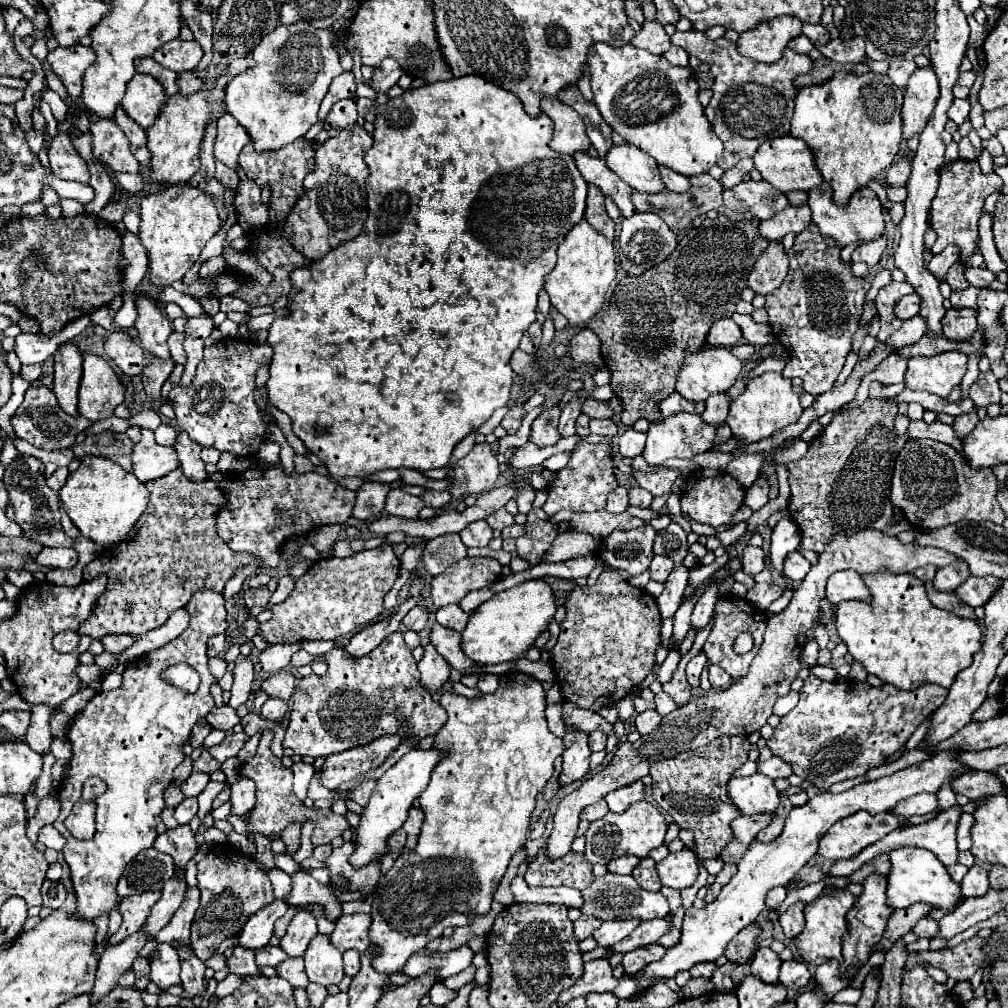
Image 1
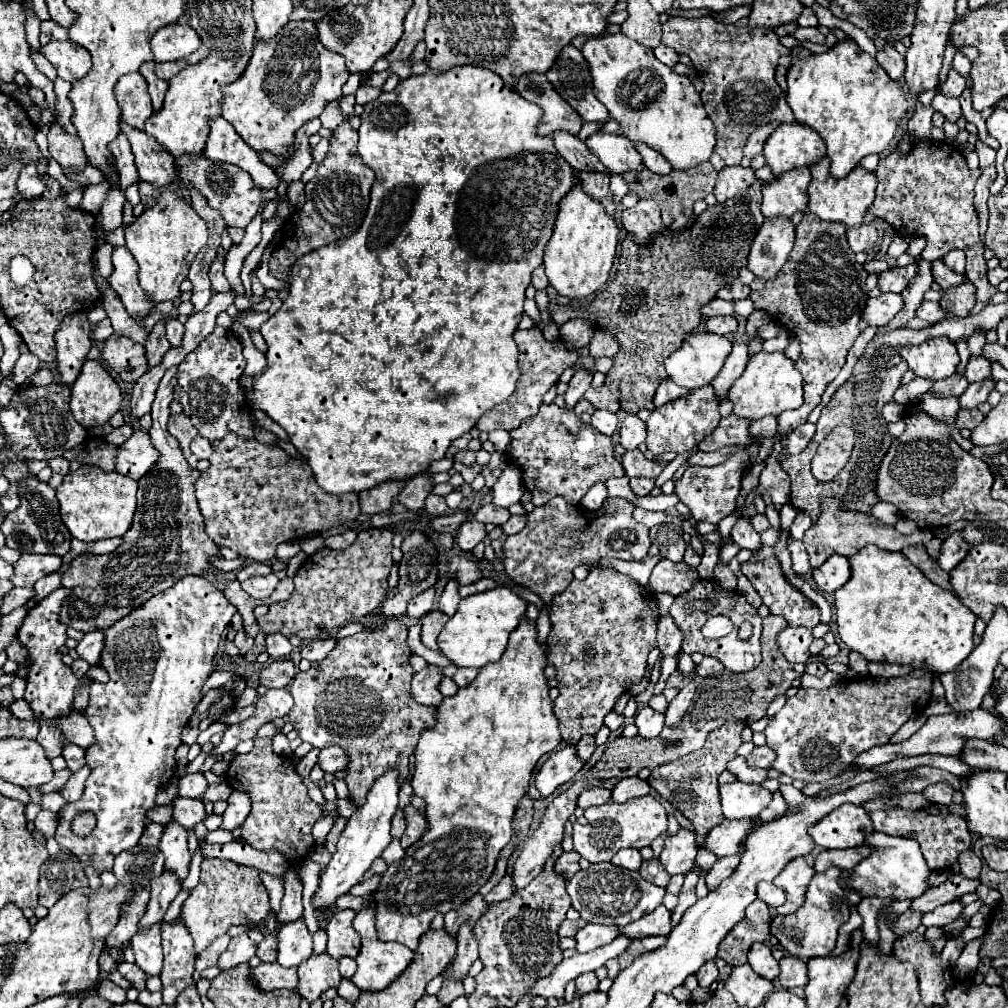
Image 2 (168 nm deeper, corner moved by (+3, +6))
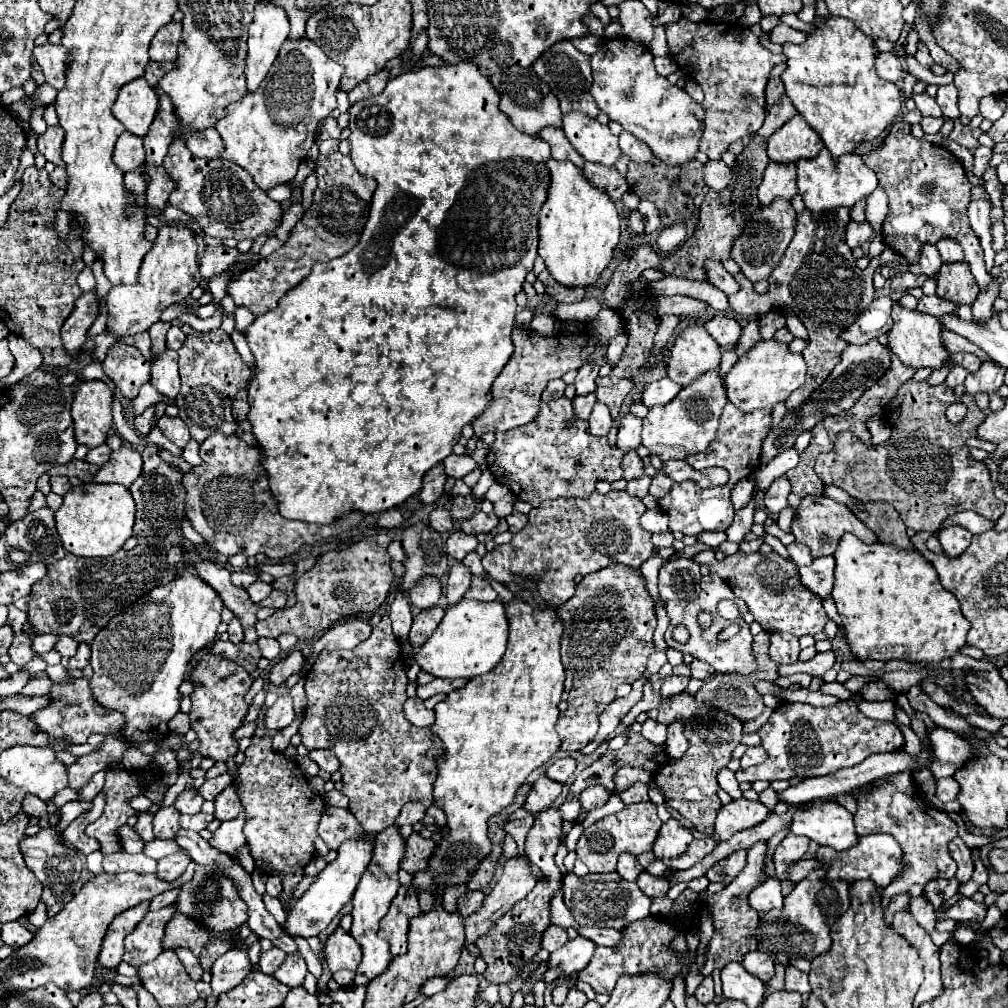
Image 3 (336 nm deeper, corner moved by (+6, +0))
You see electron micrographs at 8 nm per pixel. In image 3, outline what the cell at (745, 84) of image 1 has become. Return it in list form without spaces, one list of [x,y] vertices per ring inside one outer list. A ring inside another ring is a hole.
[[[680,18],[678,22],[666,24],[664,28],[672,58],[704,90],[702,106],[706,110],[706,120],[704,120],[704,134],[700,138],[700,150],[710,160],[718,160],[720,154],[726,152],[728,144],[760,130],[766,116],[764,88],[770,70],[776,64],[784,62],[786,58],[784,54],[768,52],[758,42],[758,36],[754,36],[748,28],[740,28],[734,24],[730,26],[718,20],[690,22],[688,18]],[[720,68],[728,70],[728,74],[732,70],[732,76],[716,76]]]

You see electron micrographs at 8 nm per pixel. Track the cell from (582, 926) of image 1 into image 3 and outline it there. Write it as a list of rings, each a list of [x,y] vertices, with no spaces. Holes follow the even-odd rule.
[[[548,926],[542,934],[542,948],[548,952],[554,952],[556,948],[564,946],[564,942],[568,940],[568,934],[564,928],[556,928],[556,926]]]

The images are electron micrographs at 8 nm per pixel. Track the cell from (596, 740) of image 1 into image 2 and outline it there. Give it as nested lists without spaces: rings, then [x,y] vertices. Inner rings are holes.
[[[583,736],[579,742],[577,742],[577,754],[581,760],[589,760],[591,754],[595,752],[597,744],[595,744],[595,736]]]

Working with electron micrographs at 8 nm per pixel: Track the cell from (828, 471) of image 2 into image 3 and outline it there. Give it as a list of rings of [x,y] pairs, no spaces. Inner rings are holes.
[[[926,380],[904,382],[894,400],[888,406],[888,422],[892,428],[892,436],[880,444],[880,446],[864,446],[852,432],[840,432],[836,434],[834,448],[830,452],[822,452],[816,458],[816,474],[824,484],[834,484],[844,488],[850,496],[862,500],[862,502],[874,502],[884,500],[892,504],[898,512],[902,522],[908,528],[914,528],[916,532],[936,532],[942,522],[962,510],[974,510],[990,520],[998,520],[1004,512],[1004,504],[994,496],[994,486],[990,482],[990,472],[984,462],[976,462],[970,458],[970,448],[966,444],[968,438],[976,438],[976,428],[984,422],[984,414],[976,406],[974,398],[970,394],[956,396],[952,388],[946,384],[932,386]],[[952,402],[964,402],[968,406],[968,414],[962,424],[950,424],[946,420],[946,408]]]

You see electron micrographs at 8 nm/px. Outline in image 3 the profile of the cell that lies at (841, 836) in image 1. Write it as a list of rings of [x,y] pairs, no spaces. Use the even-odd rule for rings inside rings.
[[[834,800],[810,802],[804,812],[792,816],[790,830],[834,850],[848,850],[858,842],[852,814]]]

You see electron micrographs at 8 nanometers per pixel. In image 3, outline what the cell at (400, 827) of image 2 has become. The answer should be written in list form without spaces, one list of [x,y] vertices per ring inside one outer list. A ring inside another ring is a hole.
[[[408,802],[408,804],[402,808],[400,816],[396,818],[396,824],[398,824],[398,826],[404,826],[404,824],[410,824],[410,826],[412,826],[412,824],[420,822],[424,816],[426,816],[426,808],[424,808],[422,802]]]

